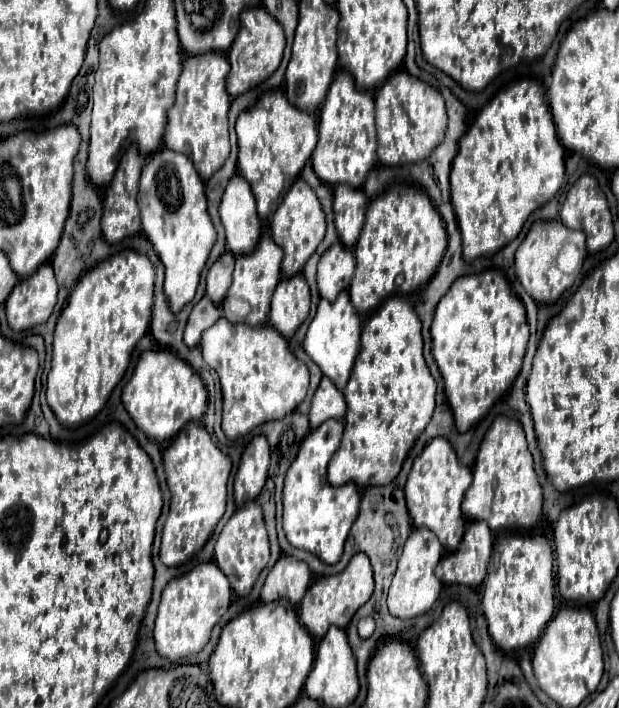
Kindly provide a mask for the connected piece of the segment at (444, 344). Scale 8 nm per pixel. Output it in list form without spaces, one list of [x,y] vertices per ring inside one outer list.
[[[491,268],[481,274],[461,276],[457,278],[457,282],[453,282],[453,286],[447,290],[447,294],[437,304],[433,326],[431,326],[431,336],[433,336],[433,358],[445,380],[445,396],[455,414],[459,432],[465,432],[485,416],[485,412],[493,406],[493,402],[499,396],[503,396],[511,388],[513,380],[517,378],[521,370],[525,346],[529,340],[525,306],[513,294],[509,280],[499,268]]]

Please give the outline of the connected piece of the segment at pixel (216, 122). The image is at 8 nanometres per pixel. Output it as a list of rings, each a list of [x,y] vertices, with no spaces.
[[[219,52],[185,58],[183,72],[179,76],[175,90],[175,102],[167,114],[167,124],[163,134],[165,148],[189,156],[203,182],[207,182],[211,174],[217,172],[223,166],[225,158],[229,156],[227,112],[231,98],[225,86],[227,74],[229,74],[229,62]]]

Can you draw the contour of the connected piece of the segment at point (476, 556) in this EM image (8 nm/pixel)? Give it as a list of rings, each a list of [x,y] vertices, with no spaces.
[[[469,522],[465,538],[455,552],[449,552],[437,564],[437,578],[445,584],[465,584],[477,588],[483,584],[491,558],[491,530],[485,522]]]

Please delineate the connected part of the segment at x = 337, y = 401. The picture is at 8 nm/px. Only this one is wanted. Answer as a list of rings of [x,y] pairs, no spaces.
[[[323,376],[317,388],[317,394],[313,396],[313,402],[311,402],[311,412],[309,412],[311,428],[321,426],[329,418],[335,418],[335,420],[343,418],[345,410],[347,406],[345,406],[343,392],[327,376]]]

